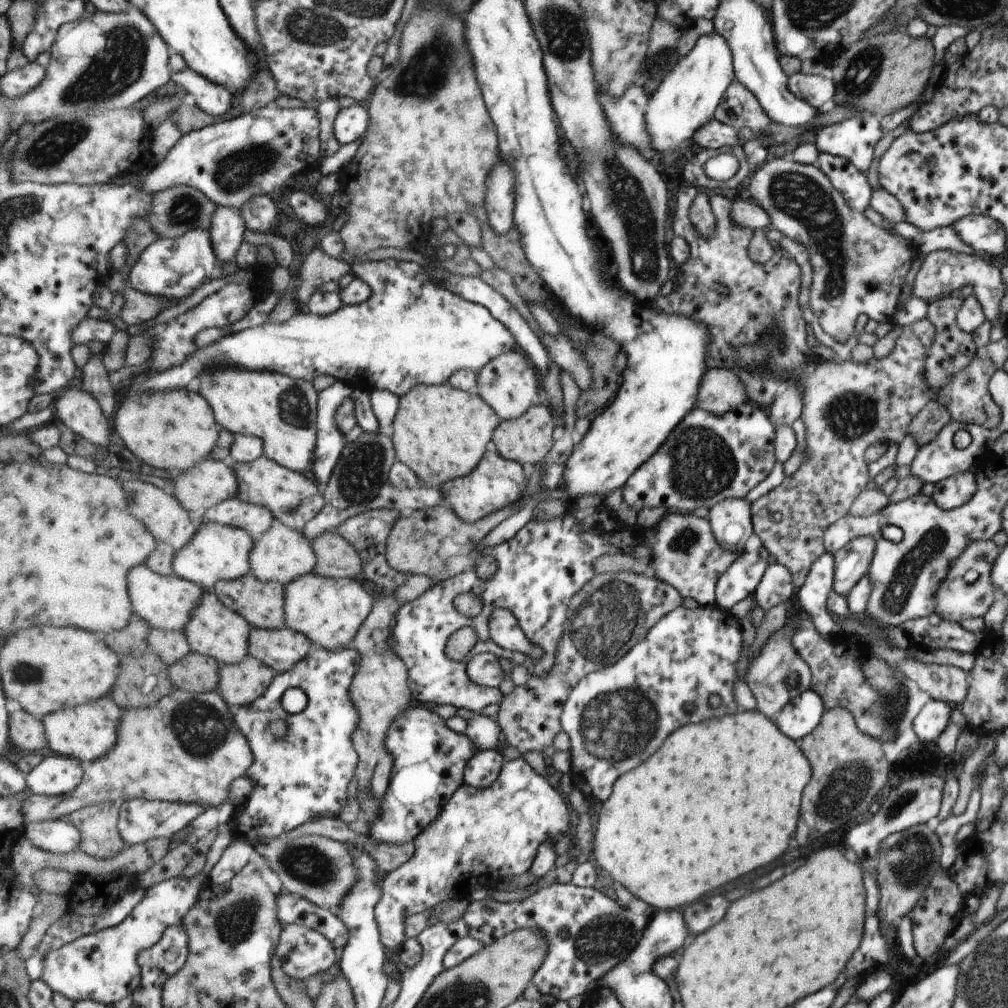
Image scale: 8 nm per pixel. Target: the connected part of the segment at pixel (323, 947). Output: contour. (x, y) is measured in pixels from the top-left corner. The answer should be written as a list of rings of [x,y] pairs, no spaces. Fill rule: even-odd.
[[[298,924],[283,928],[276,954],[282,960],[284,971],[304,982],[328,972],[340,957],[340,952],[325,935]]]

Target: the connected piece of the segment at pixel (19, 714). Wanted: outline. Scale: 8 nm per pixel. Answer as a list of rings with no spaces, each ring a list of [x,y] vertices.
[[[23,708],[10,715],[10,740],[22,754],[52,753],[43,720]]]

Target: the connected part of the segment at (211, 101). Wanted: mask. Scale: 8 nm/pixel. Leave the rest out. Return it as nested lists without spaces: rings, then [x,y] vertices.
[[[189,66],[178,73],[173,72],[172,80],[183,87],[185,92],[189,92],[191,100],[207,114],[220,117],[232,108],[233,94],[229,87],[213,82]]]

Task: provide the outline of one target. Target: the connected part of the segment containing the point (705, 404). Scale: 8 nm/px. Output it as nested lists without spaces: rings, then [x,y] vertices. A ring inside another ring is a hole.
[[[707,368],[705,376],[701,378],[703,386],[699,384],[699,394],[695,407],[713,414],[723,414],[729,409],[740,405],[746,398],[744,386],[737,382],[734,370],[721,368]]]

